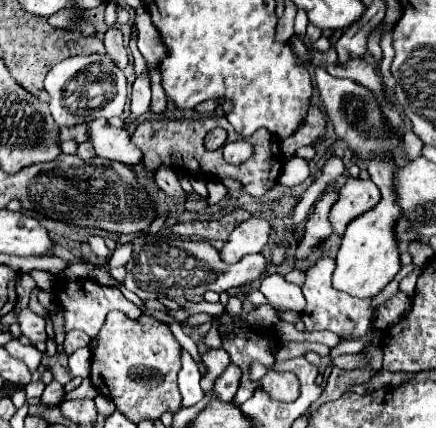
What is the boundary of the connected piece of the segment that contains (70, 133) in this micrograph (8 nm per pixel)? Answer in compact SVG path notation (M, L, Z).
M78 124L78 126L72 126L72 128L60 128L60 140L74 140L78 144L86 142L88 140L88 128L86 124Z

